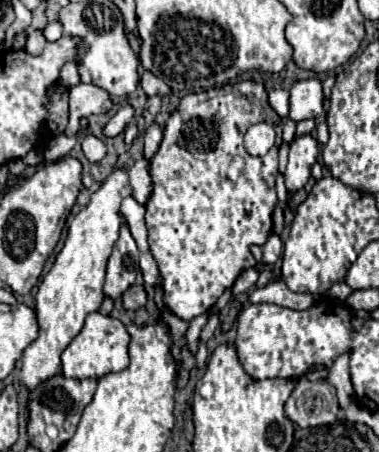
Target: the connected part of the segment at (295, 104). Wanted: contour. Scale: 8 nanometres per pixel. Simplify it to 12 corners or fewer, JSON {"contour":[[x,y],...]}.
{"contour":[[319,78],[291,88],[289,118],[321,118],[325,94]]}

